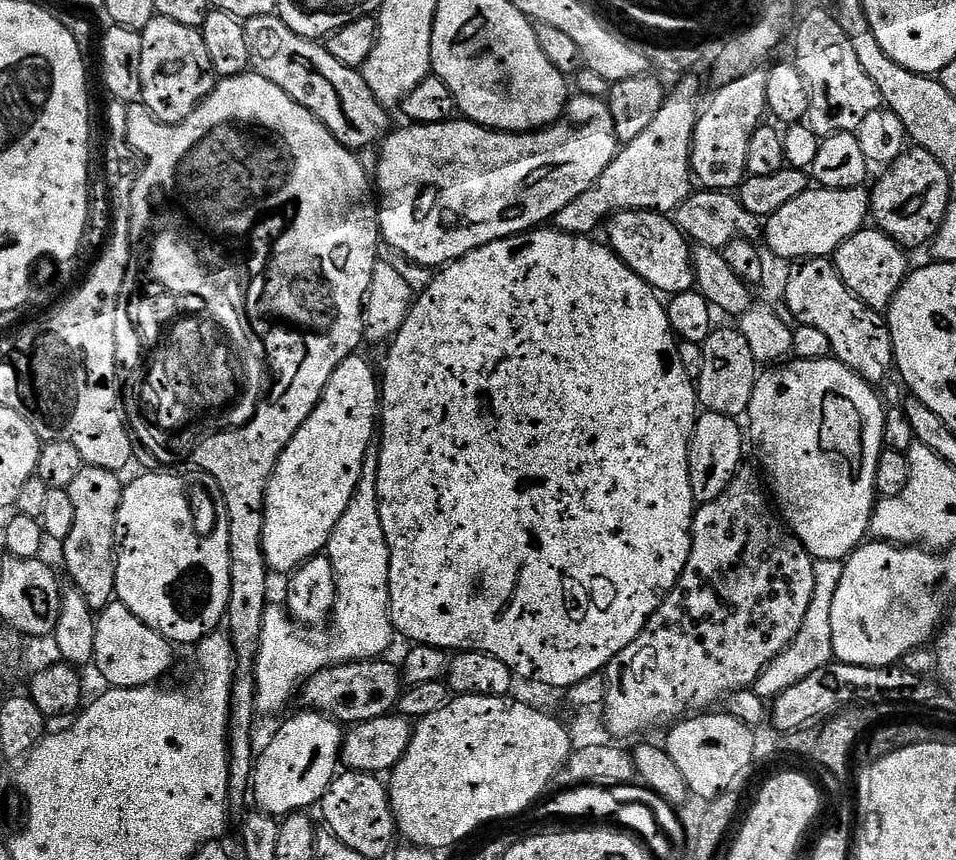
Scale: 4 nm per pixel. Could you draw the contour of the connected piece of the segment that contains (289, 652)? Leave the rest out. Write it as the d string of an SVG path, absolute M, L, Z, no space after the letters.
M366 470L360 476L354 498L350 506L346 506L346 514L334 526L332 536L328 539L326 557L333 566L336 576L336 601L331 611L330 627L332 626L332 648L323 648L312 640L299 640L298 631L288 612L283 607L270 606L264 612L262 634L258 654L254 661L256 673L256 711L280 712L299 693L305 680L318 674L323 668L331 668L333 664L346 664L354 660L375 660L385 655L384 651L392 644L394 629L392 615L388 612L390 594L388 593L388 567L390 566L390 550L386 542L386 534L380 525L380 499L376 483L378 474L375 470Z

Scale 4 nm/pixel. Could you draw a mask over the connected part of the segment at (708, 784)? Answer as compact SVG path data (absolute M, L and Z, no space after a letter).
M696 714L669 727L666 749L678 770L682 772L689 793L693 797L709 802L720 793L729 791L735 780L754 764L753 729L738 718L727 714Z

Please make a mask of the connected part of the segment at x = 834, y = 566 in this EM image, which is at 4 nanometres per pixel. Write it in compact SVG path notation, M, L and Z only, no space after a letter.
M816 560L814 566L814 598L810 598L810 610L806 610L806 618L802 618L802 630L798 630L798 634L794 638L794 642L790 646L786 646L786 650L782 650L782 654L778 654L778 658L774 658L764 668L764 673L759 676L754 685L754 690L766 702L771 702L776 697L781 696L786 690L790 690L790 686L794 686L797 682L802 682L802 678L810 678L810 674L814 674L814 670L822 670L822 666L833 663L831 634L830 634L830 606L834 601L834 590L838 589L838 581L842 579L843 563L838 560Z

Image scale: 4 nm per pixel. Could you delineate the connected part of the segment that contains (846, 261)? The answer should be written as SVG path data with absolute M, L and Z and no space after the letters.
M865 226L858 234L846 238L834 254L834 263L842 282L866 306L877 310L887 309L894 294L908 276L909 253L876 226Z

